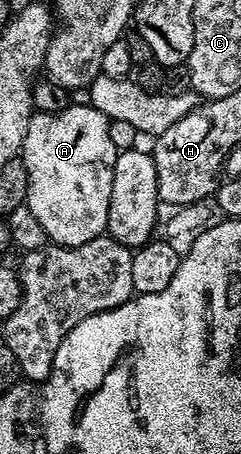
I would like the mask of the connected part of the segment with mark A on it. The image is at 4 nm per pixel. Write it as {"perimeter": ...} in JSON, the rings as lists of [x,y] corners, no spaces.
{"perimeter":[[[71,102],[60,112],[36,111],[25,130],[21,157],[28,171],[26,208],[33,210],[33,218],[41,226],[55,222],[55,218],[69,218],[77,214],[77,190],[91,188],[93,180],[103,176],[103,164],[115,164],[117,149],[110,138],[112,121],[90,103]]]}

